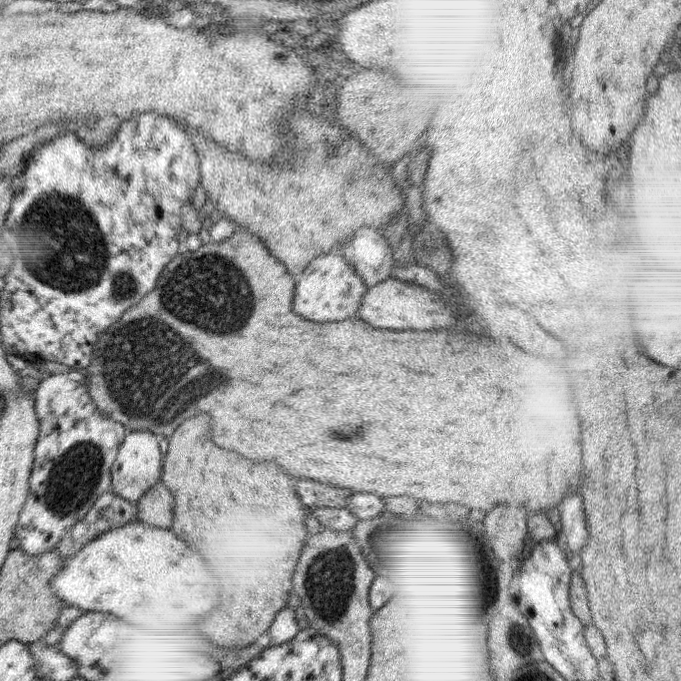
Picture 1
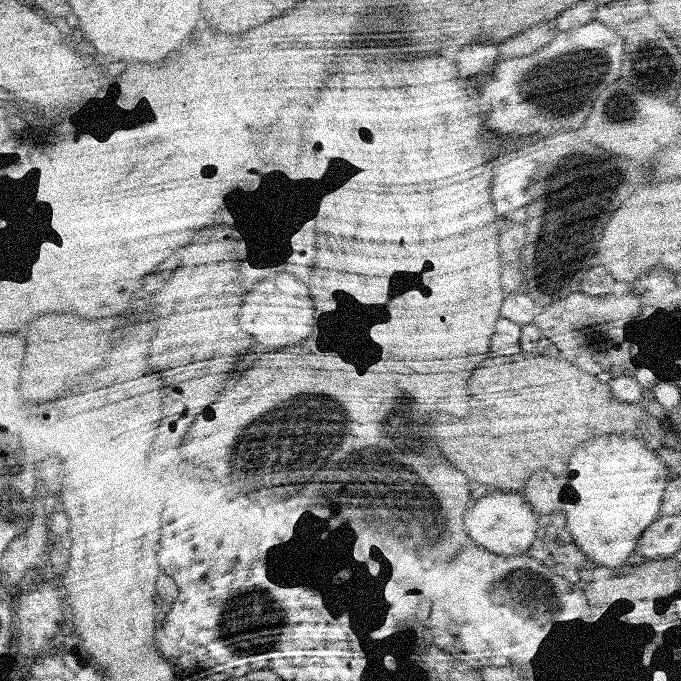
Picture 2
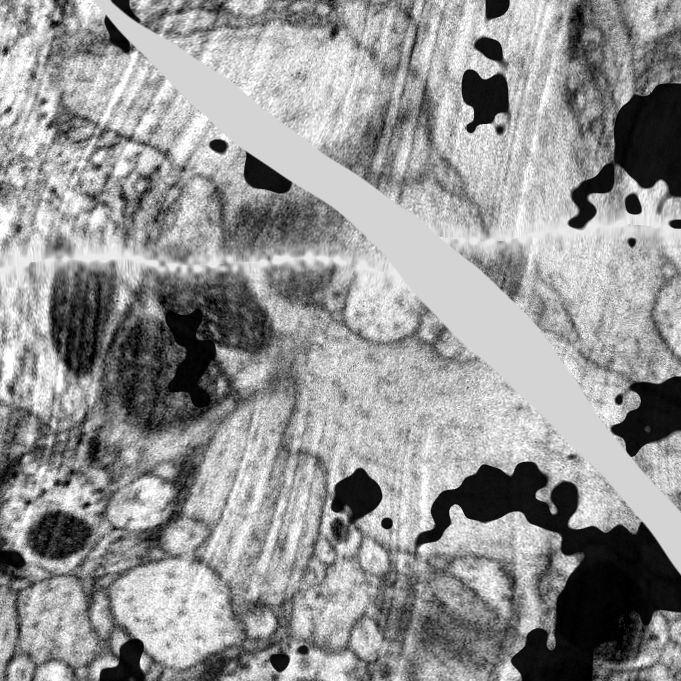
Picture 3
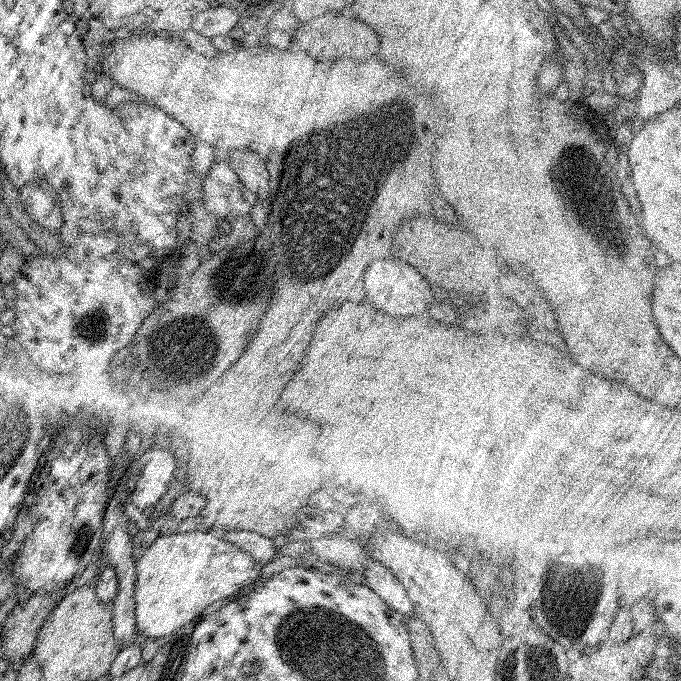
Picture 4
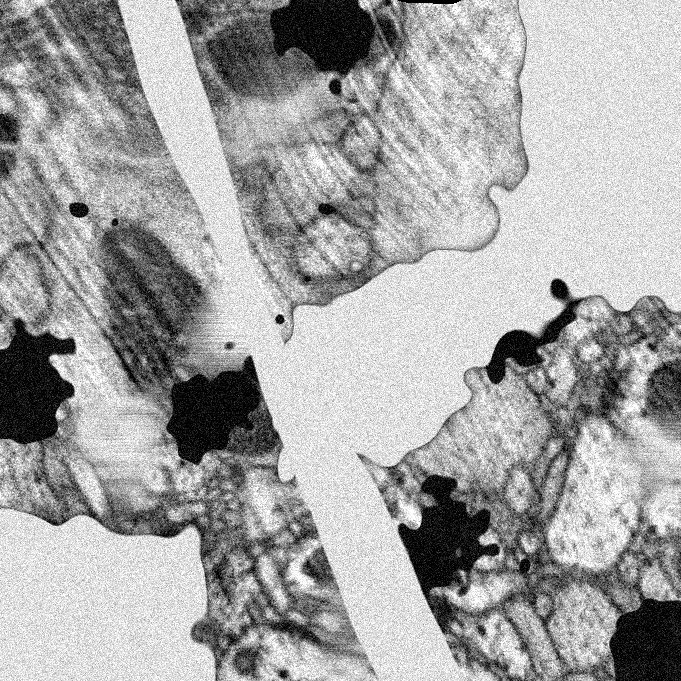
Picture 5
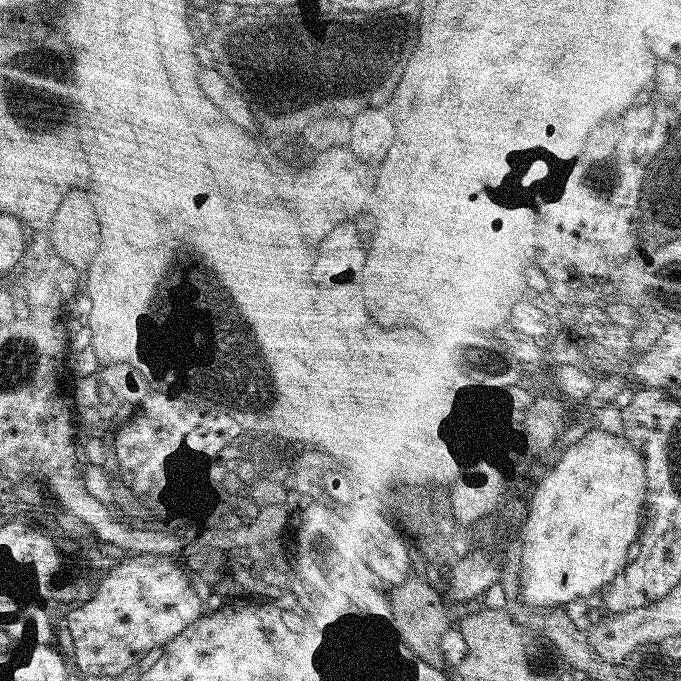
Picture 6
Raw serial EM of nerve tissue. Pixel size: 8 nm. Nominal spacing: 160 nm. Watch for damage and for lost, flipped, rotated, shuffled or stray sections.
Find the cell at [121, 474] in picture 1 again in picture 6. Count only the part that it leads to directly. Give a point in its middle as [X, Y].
[379, 544]

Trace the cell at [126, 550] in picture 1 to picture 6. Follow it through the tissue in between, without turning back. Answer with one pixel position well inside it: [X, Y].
[583, 525]

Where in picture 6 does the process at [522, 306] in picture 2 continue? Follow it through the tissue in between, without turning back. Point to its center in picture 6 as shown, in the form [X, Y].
[530, 319]

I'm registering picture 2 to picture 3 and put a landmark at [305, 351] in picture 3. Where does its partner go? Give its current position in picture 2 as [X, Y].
[341, 370]

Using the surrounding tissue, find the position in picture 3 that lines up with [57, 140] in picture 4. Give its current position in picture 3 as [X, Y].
[39, 155]

